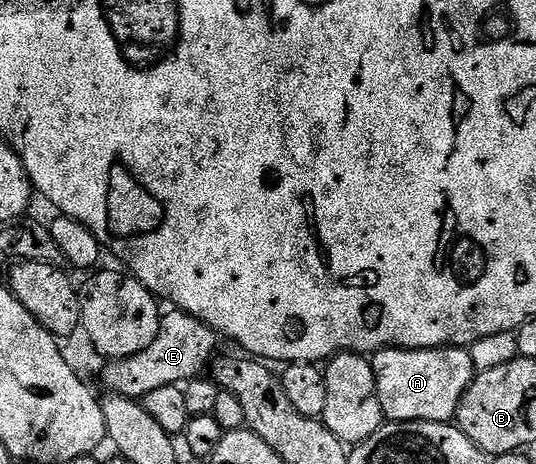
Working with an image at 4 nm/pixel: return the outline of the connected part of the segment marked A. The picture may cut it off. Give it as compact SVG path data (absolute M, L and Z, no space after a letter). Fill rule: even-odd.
M444 347L441 349L380 349L378 353L370 358L373 367L373 375L375 376L375 394L379 396L379 402L383 408L383 415L387 421L438 421L447 423L452 420L459 412L459 401L467 394L467 389L475 380L477 372L470 352L463 347Z

